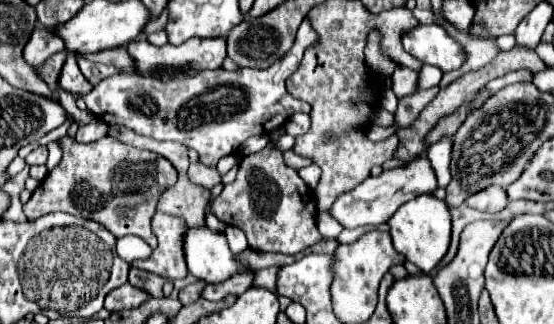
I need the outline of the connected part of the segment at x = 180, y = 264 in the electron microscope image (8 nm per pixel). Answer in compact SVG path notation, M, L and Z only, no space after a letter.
M157 212L153 218L153 232L159 238L159 246L151 252L149 258L133 260L131 266L159 274L169 280L185 278L189 274L183 242L183 236L187 232L185 218Z

